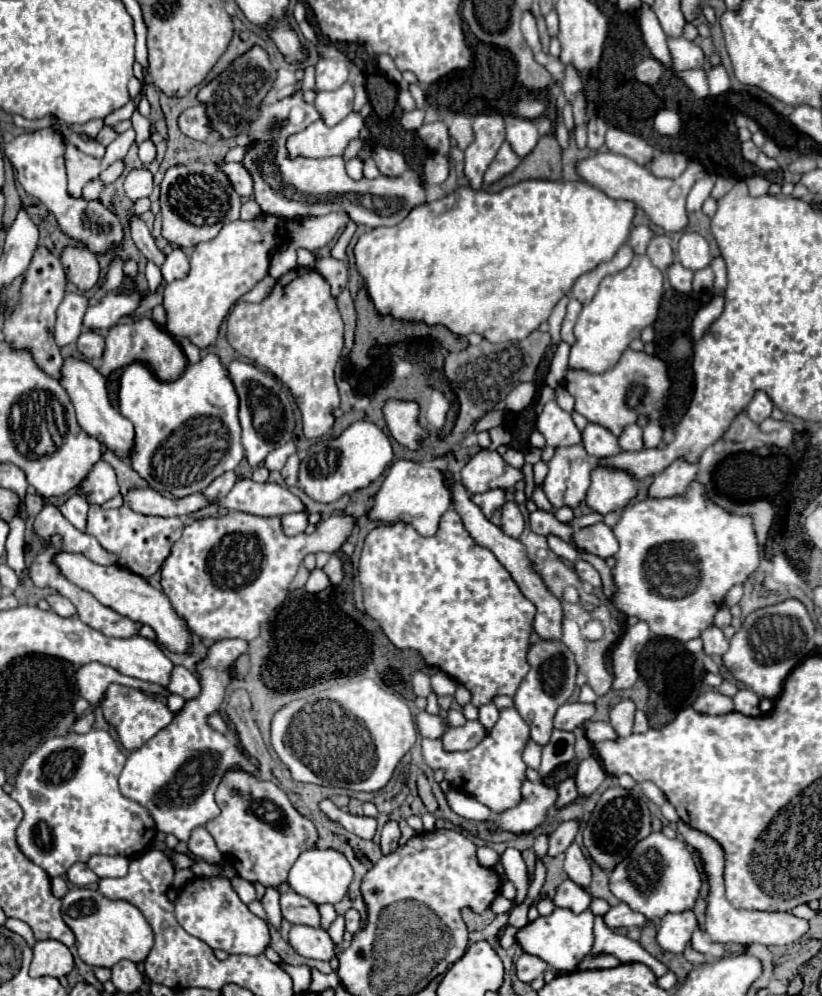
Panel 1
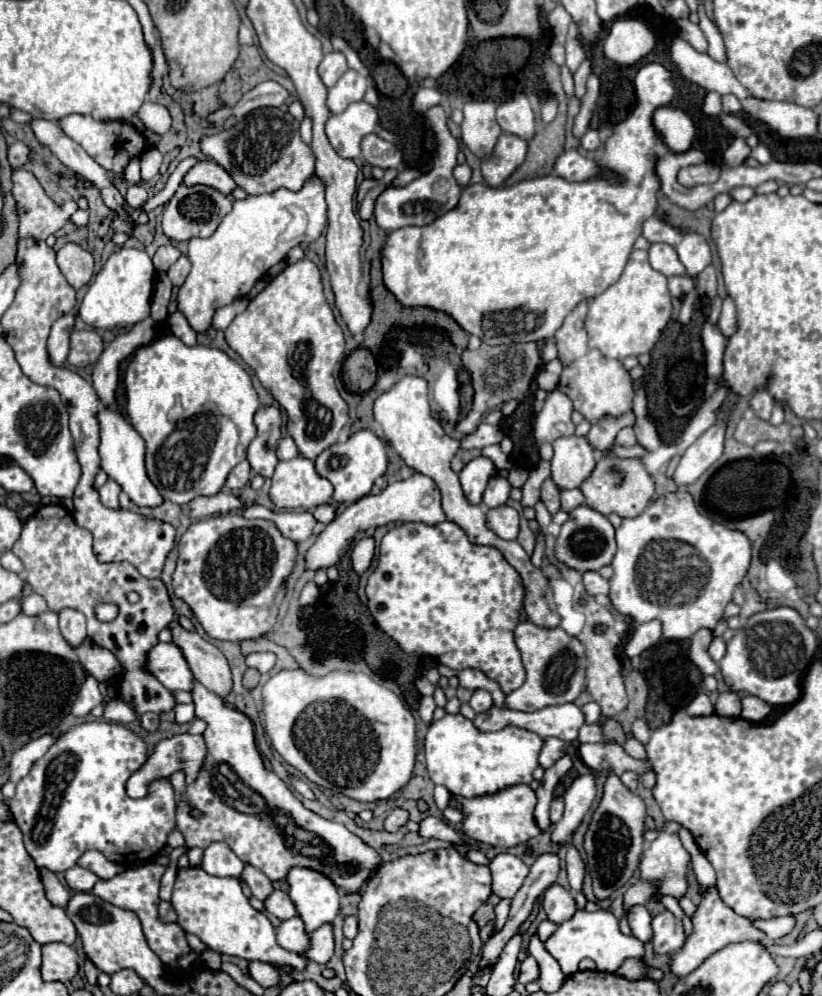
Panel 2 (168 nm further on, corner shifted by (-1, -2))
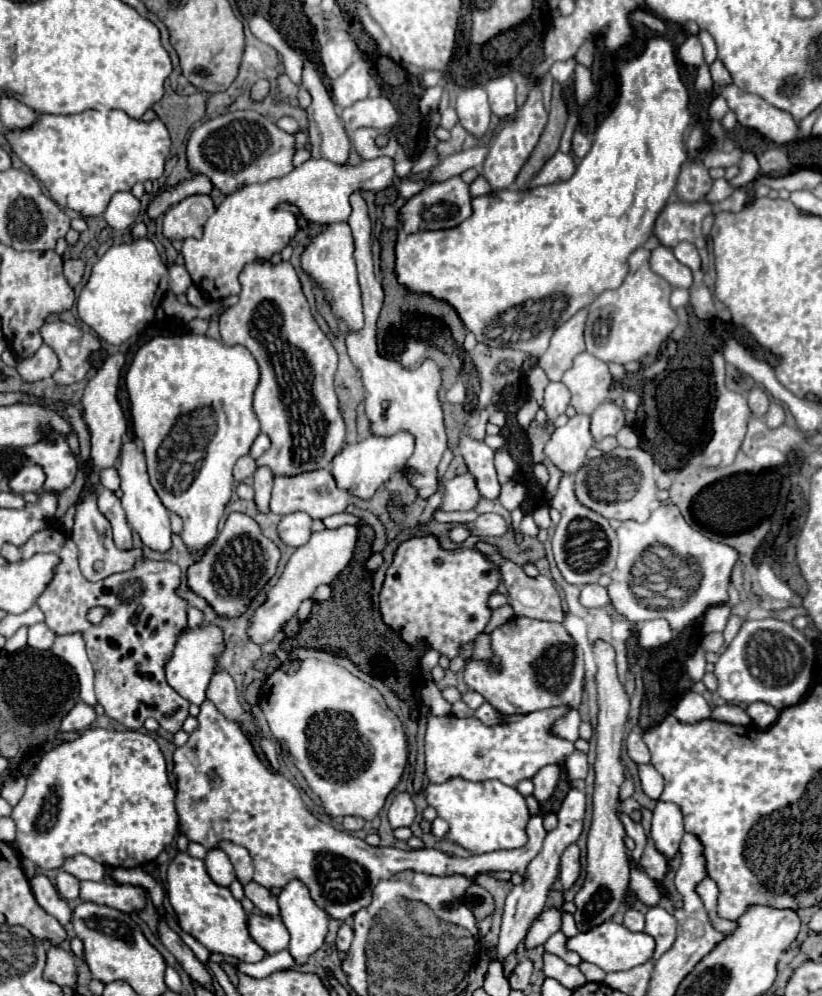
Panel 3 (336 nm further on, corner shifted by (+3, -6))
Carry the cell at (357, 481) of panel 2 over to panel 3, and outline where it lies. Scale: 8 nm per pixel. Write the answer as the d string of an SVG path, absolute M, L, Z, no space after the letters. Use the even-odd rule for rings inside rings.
M397 432L393 436L371 436L357 444L345 446L331 462L333 476L339 488L347 488L357 498L371 498L379 486L383 486L395 472L401 472L405 462L415 450L415 438L409 432Z

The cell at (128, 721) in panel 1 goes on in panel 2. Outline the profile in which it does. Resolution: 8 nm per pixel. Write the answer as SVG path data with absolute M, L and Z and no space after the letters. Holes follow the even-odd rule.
M145 712L139 716L139 722L141 722L141 728L147 730L147 732L155 732L159 728L159 714L153 714L153 712Z

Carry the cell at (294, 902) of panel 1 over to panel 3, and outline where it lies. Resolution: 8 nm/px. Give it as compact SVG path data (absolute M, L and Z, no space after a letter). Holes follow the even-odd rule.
M251 880L249 884L243 886L243 890L245 890L245 896L247 896L263 914L267 914L267 916L277 916L277 914L279 914L277 898L275 898L265 886L261 886L261 884L257 884L257 882Z

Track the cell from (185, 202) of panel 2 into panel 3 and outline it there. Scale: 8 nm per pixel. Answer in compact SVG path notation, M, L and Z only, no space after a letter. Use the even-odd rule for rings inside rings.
M203 194L189 196L189 198L173 204L165 212L163 234L169 240L199 238L199 236L203 236L203 226L213 212L215 212L215 206L209 196L203 196Z

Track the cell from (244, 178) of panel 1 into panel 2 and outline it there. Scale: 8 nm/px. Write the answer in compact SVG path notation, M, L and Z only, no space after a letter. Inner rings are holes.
M203 160L197 166L193 166L185 174L183 184L205 184L205 186L217 188L223 194L231 194L237 188L237 184L231 178L231 174L223 166L213 162L213 160Z

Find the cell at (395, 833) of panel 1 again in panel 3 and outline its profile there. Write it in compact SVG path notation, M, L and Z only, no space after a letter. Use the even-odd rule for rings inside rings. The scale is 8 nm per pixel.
M401 792L395 796L395 800L389 806L389 824L391 828L401 828L401 826L411 826L415 820L415 804L411 800L409 792Z

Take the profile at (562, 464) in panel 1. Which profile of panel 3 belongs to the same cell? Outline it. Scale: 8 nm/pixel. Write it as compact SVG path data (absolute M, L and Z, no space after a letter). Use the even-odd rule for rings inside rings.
M575 414L563 428L553 432L549 444L545 446L545 454L561 472L573 474L581 468L585 452L593 444L589 424L591 424L589 414Z

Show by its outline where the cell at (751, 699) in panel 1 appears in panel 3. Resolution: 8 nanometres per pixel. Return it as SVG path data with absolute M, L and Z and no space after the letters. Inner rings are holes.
M759 702L759 704L751 704L751 706L747 706L747 714L749 714L749 718L753 720L753 724L755 724L757 728L765 730L765 728L769 728L769 726L777 720L779 710L773 708L771 704L763 704L763 702Z

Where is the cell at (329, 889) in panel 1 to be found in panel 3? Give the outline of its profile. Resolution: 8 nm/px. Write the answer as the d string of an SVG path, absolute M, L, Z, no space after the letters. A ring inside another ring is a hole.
M291 880L283 892L279 894L279 916L285 924L285 928L289 930L291 942L289 942L289 954L293 956L295 964L301 966L309 960L311 954L315 954L323 944L325 944L325 936L327 936L327 926L329 926L329 916L311 900L309 890L303 882L299 880Z

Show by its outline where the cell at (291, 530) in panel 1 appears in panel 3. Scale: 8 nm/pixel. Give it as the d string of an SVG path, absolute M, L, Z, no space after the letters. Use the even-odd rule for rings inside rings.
M293 512L281 518L279 522L279 538L293 548L299 548L303 544L307 544L309 536L311 536L311 516L307 516L305 512Z

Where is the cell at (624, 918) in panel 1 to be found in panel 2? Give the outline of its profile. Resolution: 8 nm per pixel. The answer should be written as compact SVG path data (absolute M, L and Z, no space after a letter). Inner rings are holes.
M643 904L631 906L627 912L627 920L631 926L631 932L635 938L639 938L641 942L651 940L653 930L651 930L651 914L647 912L647 908Z

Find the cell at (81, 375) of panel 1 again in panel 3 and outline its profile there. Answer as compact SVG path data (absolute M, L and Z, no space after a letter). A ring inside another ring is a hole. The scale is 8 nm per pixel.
M125 442L119 462L119 476L121 476L121 490L123 490L123 508L127 512L127 520L131 528L139 534L141 542L155 550L155 552L167 552L171 548L171 526L169 526L169 510L161 504L157 492L149 484L149 474L145 466L145 456L139 450L135 442Z

